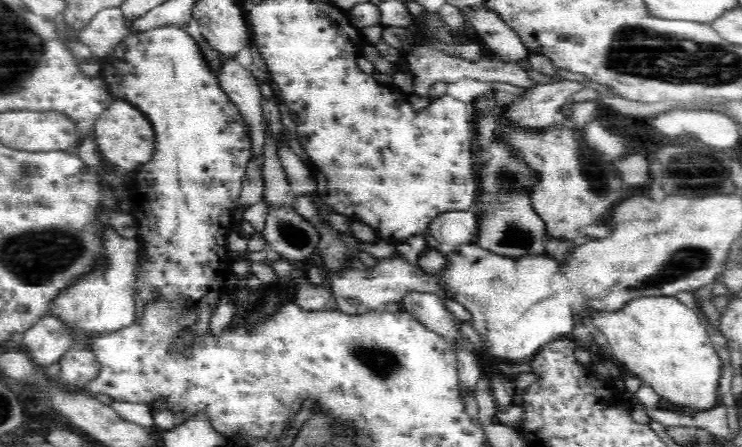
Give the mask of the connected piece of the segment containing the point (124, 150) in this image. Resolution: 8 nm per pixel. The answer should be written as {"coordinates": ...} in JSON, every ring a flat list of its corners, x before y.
{"coordinates":[[114,100,104,113,99,114,93,129,93,136,101,158,114,164,115,168,124,172,135,174,142,165,152,160,155,152,155,138,152,125,135,106,126,101]]}

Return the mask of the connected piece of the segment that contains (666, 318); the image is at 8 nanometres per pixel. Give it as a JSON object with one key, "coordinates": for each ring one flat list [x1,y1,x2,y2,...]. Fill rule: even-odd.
{"coordinates":[[674,297,639,298,622,312,594,318,593,323,606,336,610,352,634,376,650,384,660,398,700,413,721,403,720,376,724,362,708,338,709,327,700,311,688,309]]}

